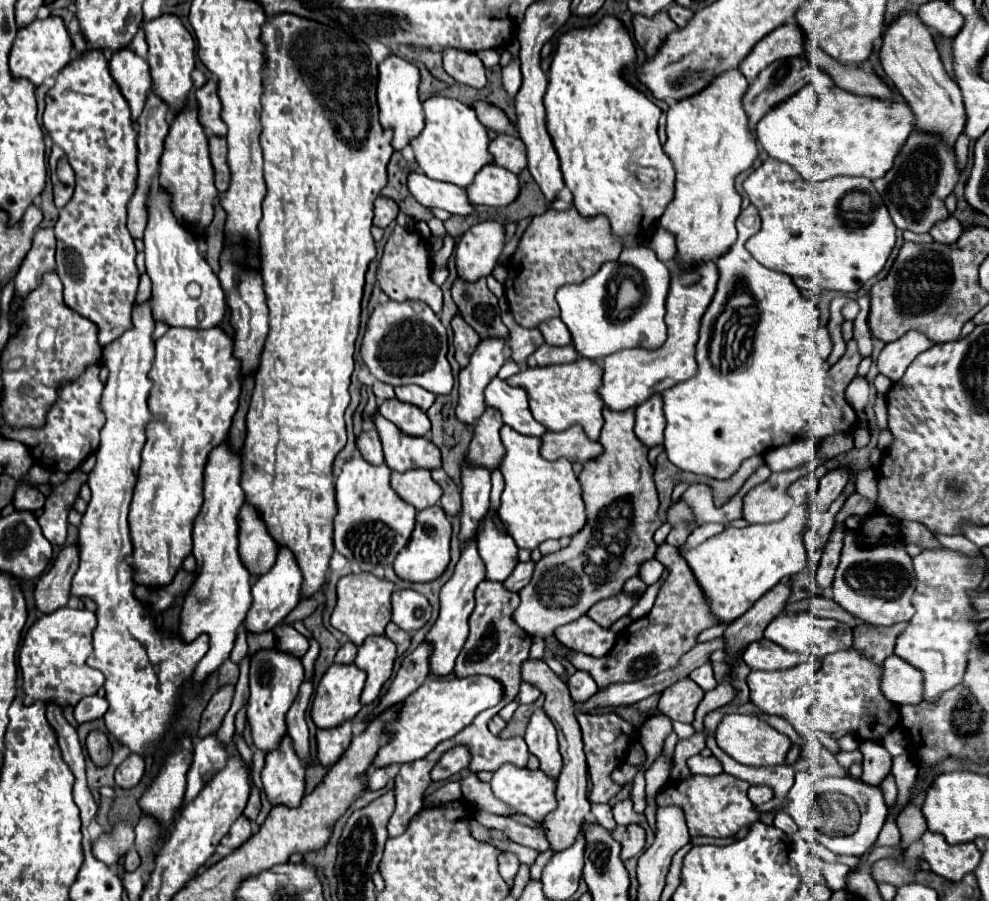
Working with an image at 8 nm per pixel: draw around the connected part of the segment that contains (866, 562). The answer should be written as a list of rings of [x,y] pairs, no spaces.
[[[847,532],[841,562],[831,586],[833,600],[853,616],[873,626],[893,626],[897,622],[909,622],[915,614],[911,598],[917,586],[911,560],[913,558],[907,554],[901,542],[879,544],[875,548],[859,548],[855,546],[853,534]]]

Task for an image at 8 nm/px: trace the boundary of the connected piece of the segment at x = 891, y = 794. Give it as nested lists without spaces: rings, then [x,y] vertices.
[[[887,776],[881,784],[883,784],[883,788],[885,788],[885,800],[887,800],[887,804],[893,806],[893,804],[895,804],[895,798],[897,798],[897,784],[893,782],[891,776]]]

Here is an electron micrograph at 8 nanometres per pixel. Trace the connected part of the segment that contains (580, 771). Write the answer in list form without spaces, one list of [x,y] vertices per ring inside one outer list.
[[[543,660],[523,662],[523,680],[535,684],[541,692],[545,692],[543,712],[549,716],[549,720],[557,728],[559,752],[563,756],[563,770],[561,770],[561,776],[557,780],[557,808],[551,814],[547,814],[547,818],[543,822],[543,832],[549,840],[549,848],[553,850],[553,854],[557,854],[557,852],[573,846],[573,842],[581,830],[581,824],[583,824],[587,812],[591,810],[591,804],[585,798],[587,762],[585,762],[585,752],[583,752],[583,742],[581,742],[581,730],[579,730],[579,724],[575,720],[575,704],[569,696],[567,684],[561,682]]]

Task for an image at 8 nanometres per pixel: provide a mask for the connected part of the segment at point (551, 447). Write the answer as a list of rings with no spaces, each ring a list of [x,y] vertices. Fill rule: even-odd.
[[[571,426],[563,432],[547,430],[541,436],[539,452],[545,460],[557,460],[565,456],[571,462],[585,464],[589,458],[599,456],[603,448],[599,442],[589,440],[589,436],[583,432],[581,426]]]

